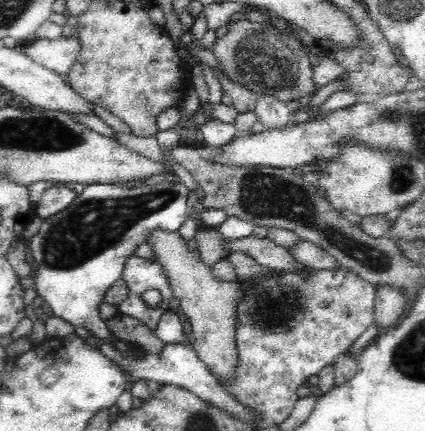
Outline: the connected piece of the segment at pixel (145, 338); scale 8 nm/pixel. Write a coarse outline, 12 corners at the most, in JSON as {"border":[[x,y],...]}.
{"border":[[116,314],[105,322],[115,339],[137,344],[147,354],[164,347],[133,317]]}

